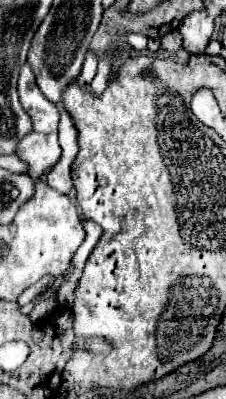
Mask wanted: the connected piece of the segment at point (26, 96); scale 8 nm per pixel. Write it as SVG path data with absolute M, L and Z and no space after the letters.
M28 63L22 65L20 69L20 77L18 77L18 93L20 93L20 103L22 107L28 111L28 115L32 117L34 123L34 131L30 135L26 135L20 141L20 147L17 149L17 156L26 161L30 165L30 177L38 179L42 173L46 173L50 167L56 165L56 161L60 159L62 149L58 145L58 121L60 121L60 109L58 105L54 105L52 101L48 101L42 91L36 85L36 77L30 69Z

